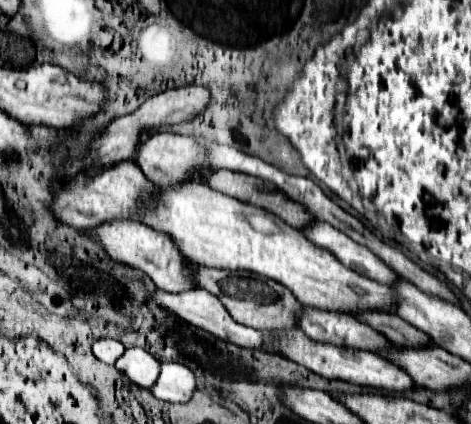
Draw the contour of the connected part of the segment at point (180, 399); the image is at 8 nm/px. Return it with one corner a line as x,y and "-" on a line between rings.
162,363
160,377
152,387
152,393
166,403
186,403
196,391
194,373
182,363

